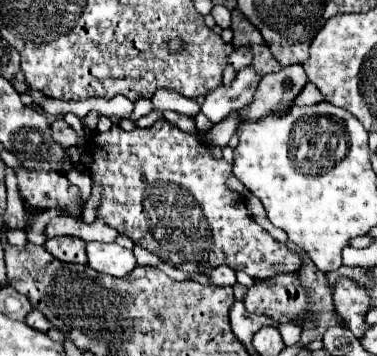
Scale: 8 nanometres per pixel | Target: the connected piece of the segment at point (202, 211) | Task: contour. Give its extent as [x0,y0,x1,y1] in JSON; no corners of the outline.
[87,120,301,278]

